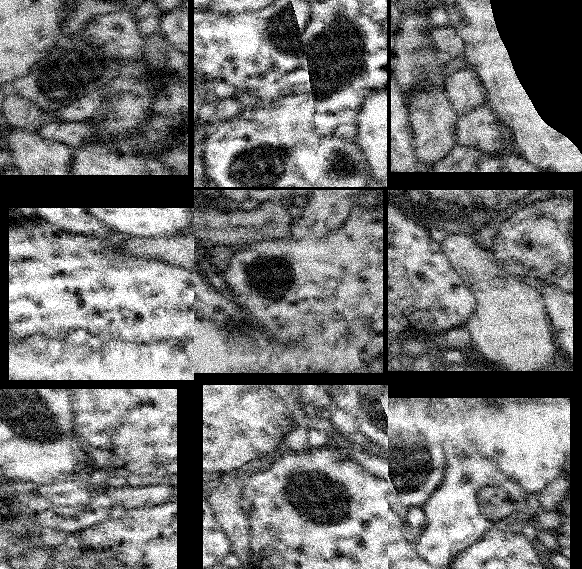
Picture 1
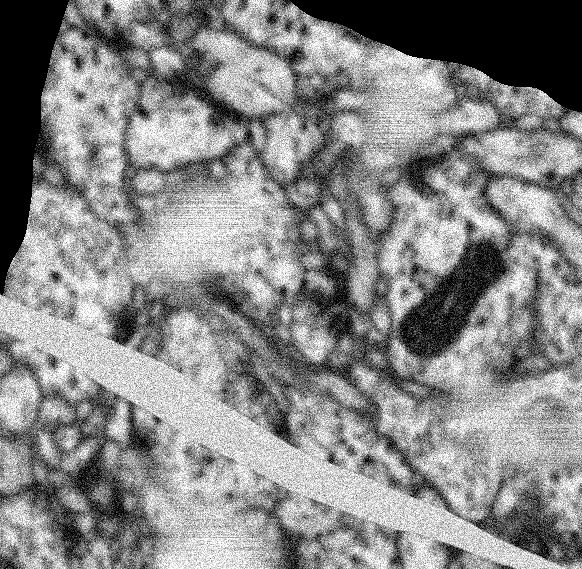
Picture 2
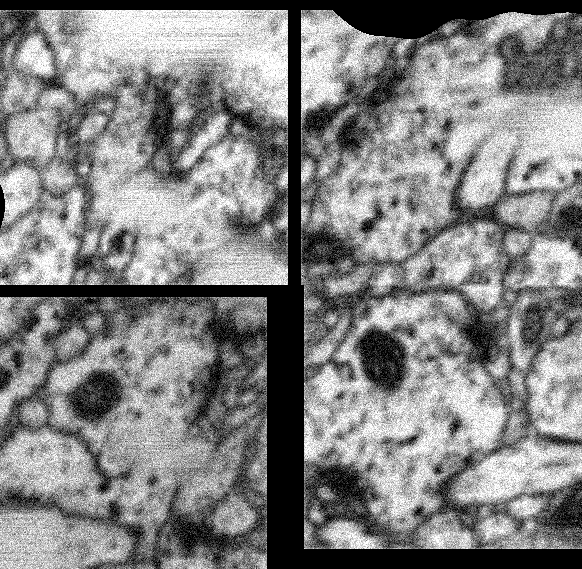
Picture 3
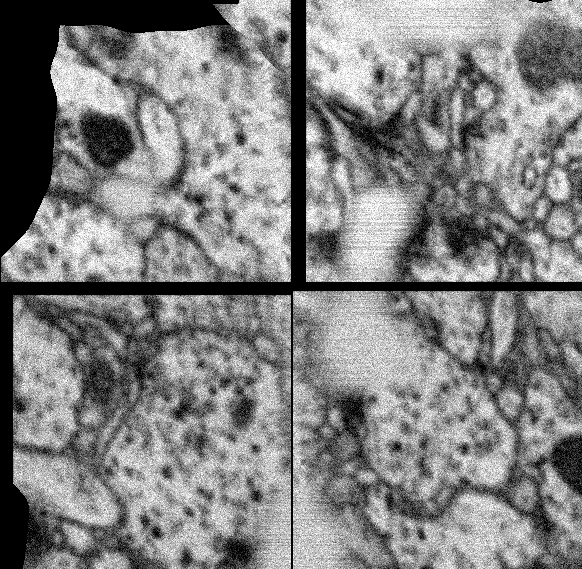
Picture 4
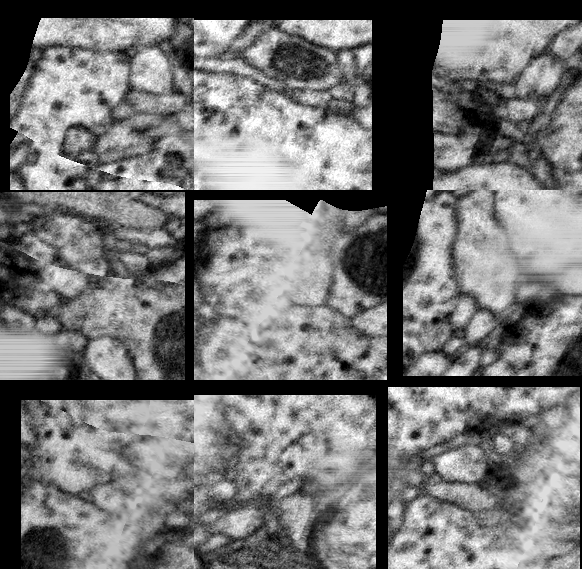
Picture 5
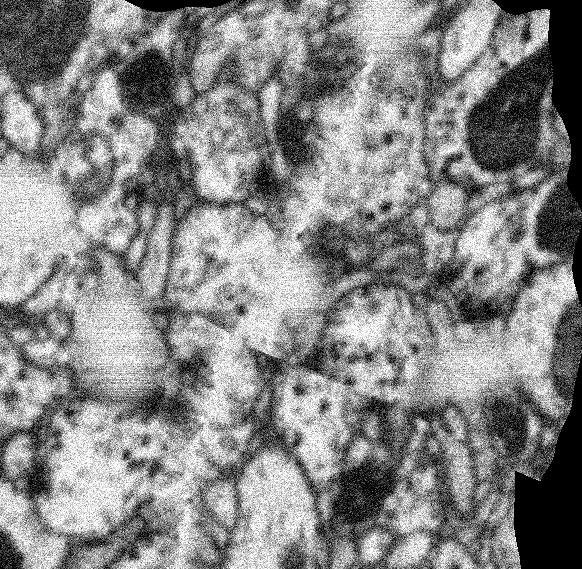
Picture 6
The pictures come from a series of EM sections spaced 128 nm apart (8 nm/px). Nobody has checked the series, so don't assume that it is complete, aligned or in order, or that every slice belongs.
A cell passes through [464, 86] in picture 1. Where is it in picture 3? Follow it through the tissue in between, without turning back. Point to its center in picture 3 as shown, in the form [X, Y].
[347, 541]

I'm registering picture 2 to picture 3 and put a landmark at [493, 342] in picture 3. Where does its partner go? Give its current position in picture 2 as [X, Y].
[526, 379]

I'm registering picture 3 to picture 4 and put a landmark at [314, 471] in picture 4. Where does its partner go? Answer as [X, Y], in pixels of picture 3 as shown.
[237, 450]

